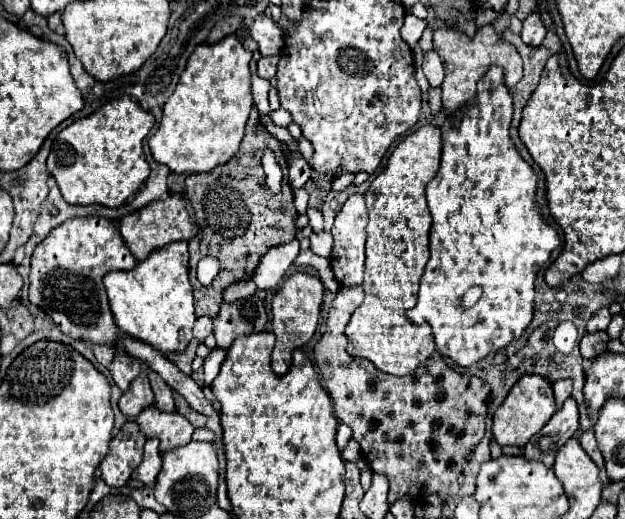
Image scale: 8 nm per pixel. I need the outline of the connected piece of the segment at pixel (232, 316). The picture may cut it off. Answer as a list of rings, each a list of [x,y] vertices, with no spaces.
[[[249,296],[221,304],[219,314],[213,318],[213,334],[217,338],[217,346],[227,350],[239,336],[263,332],[265,324],[267,312],[263,300],[259,296]]]

